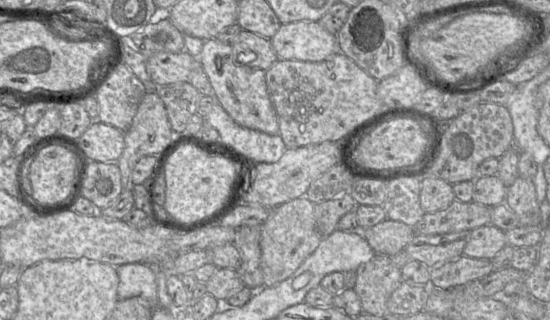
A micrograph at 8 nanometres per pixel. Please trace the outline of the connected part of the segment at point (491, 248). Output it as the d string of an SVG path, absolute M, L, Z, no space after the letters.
M485 225L469 232L463 255L491 260L506 245L504 231L493 225Z

